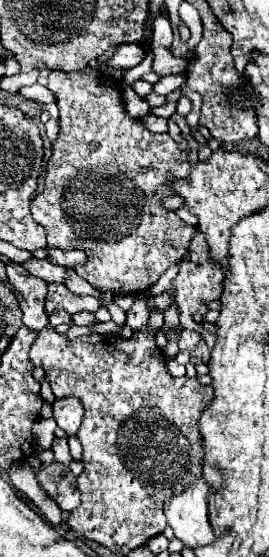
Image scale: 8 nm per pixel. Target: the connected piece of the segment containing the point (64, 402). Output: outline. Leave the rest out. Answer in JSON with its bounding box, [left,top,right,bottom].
[52,397,84,435]

